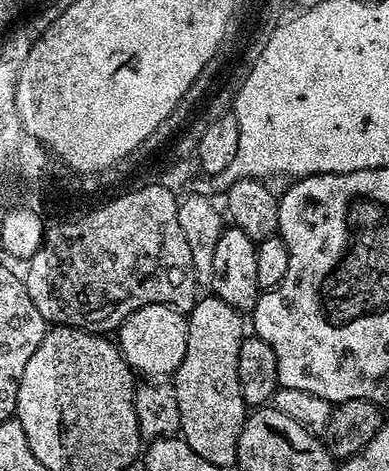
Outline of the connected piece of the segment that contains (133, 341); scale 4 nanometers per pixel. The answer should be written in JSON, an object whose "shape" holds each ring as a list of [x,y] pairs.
{"shape":[[[155,303],[138,309],[126,322],[120,324],[119,335],[118,346],[133,372],[140,374],[141,371],[144,377],[172,377],[178,365],[182,365],[182,357],[186,357],[188,320],[185,312],[169,303]]]}

